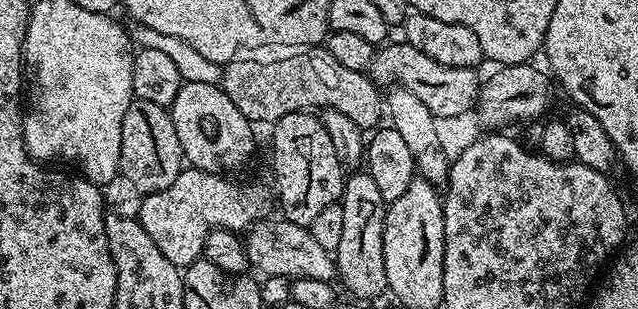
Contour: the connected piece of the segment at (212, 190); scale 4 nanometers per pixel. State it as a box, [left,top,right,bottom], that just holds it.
[139,167,270,267]

